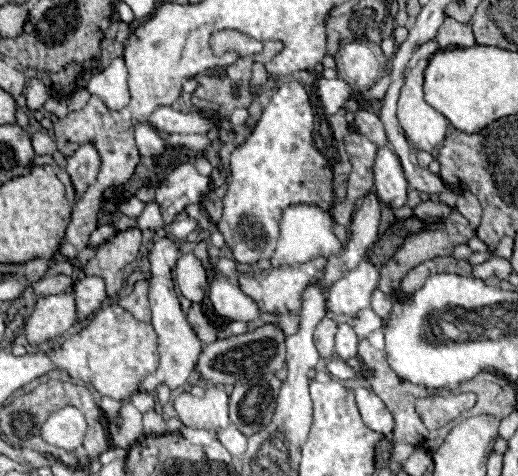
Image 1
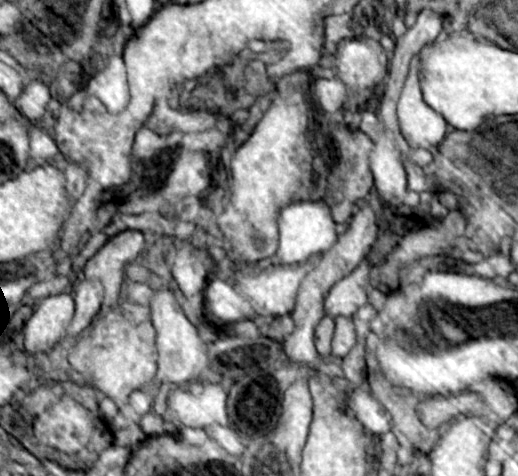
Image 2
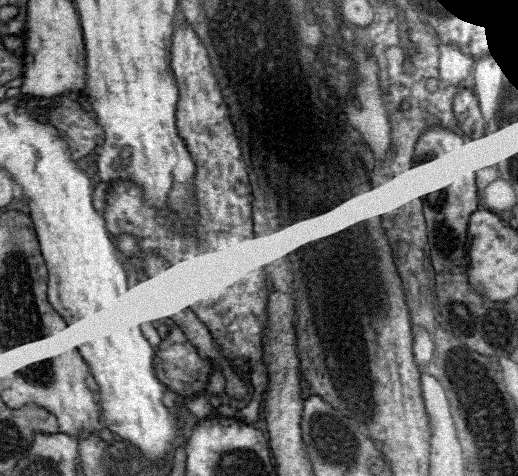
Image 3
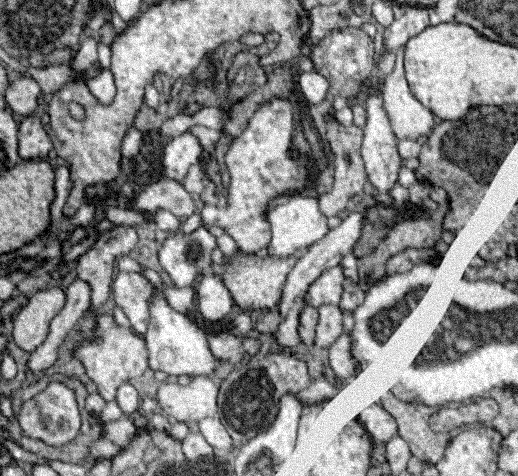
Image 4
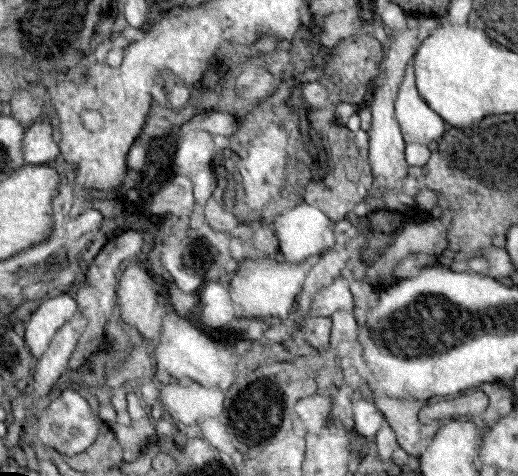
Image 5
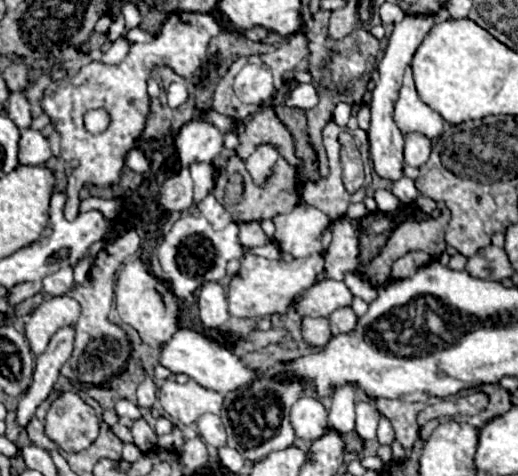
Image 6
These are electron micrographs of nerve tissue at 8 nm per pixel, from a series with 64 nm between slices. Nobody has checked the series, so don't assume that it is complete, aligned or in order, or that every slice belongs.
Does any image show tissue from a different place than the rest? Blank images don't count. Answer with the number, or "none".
3

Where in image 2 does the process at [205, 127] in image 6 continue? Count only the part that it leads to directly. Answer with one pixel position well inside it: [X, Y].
[187, 180]

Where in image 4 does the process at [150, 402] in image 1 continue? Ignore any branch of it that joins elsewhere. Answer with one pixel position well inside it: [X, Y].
[129, 399]

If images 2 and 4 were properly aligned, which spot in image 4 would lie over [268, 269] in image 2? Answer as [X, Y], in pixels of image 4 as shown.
[258, 262]

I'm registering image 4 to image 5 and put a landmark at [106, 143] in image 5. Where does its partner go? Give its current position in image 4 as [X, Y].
[98, 137]

